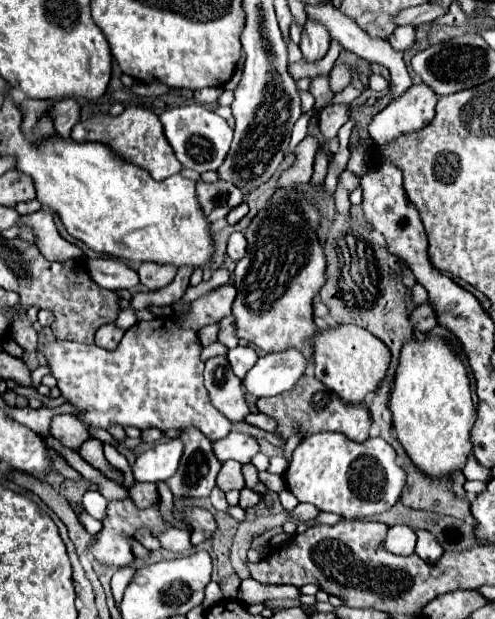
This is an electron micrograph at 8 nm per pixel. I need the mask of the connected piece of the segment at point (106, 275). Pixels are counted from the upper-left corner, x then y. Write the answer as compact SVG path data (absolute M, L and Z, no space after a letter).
M99 256L99 258L89 260L87 272L95 284L107 290L119 290L119 288L129 290L139 284L137 272L131 270L123 260L111 258L111 256Z

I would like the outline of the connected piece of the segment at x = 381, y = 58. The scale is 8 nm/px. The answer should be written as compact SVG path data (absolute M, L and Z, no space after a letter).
M319 4L319 6L305 6L305 12L309 18L325 24L329 28L329 34L333 40L337 40L343 48L355 52L359 58L365 58L369 62L377 62L377 64L383 64L389 74L391 74L391 94L393 98L397 98L399 94L403 94L409 86L411 86L411 78L407 74L407 68L405 68L405 62L403 62L403 52L395 50L387 38L375 38L375 36L369 36L363 28L359 28L357 22L353 22L349 16L345 16L343 12L335 10L333 4Z

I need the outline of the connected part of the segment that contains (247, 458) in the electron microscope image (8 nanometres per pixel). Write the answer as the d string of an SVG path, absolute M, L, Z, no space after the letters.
M231 432L229 436L213 442L213 452L217 454L217 458L221 462L227 460L237 460L241 464L251 462L251 458L259 452L259 444L253 436L249 434L239 434L239 432Z

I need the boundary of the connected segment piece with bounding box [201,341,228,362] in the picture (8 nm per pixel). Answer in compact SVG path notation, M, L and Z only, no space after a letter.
M217 341L216 343L203 347L203 350L201 352L201 360L205 362L210 357L214 357L217 355L226 355L227 351L228 349L224 347L224 345L219 341Z

